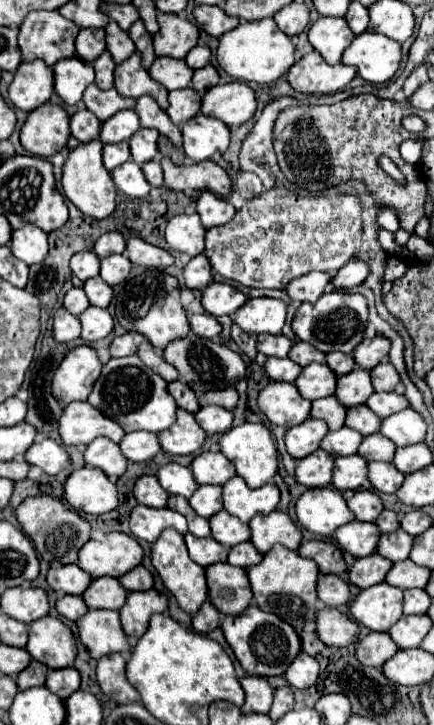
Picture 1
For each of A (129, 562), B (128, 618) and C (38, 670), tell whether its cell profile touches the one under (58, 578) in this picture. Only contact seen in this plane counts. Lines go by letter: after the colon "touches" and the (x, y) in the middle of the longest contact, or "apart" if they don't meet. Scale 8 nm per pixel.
A: touches (85, 570)
B: apart
C: apart

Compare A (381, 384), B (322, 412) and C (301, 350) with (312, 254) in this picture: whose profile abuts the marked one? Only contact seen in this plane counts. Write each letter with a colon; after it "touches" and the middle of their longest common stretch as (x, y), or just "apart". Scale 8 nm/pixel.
A: apart
B: apart
C: apart

